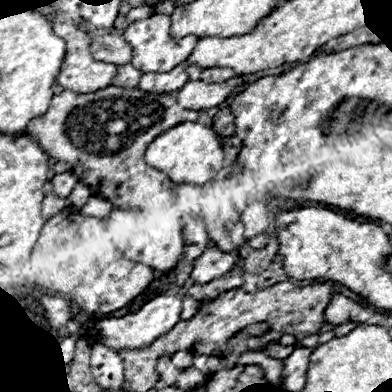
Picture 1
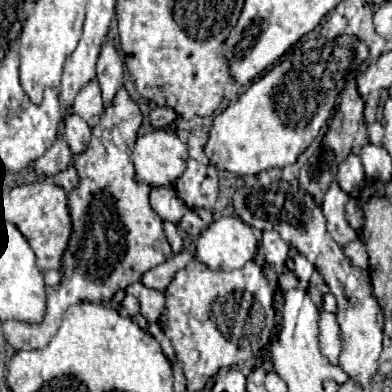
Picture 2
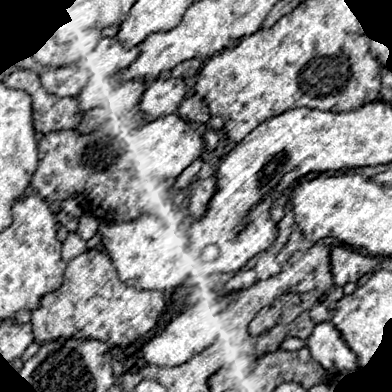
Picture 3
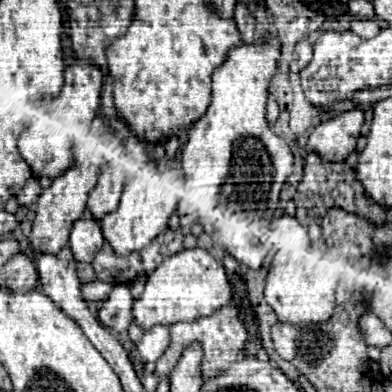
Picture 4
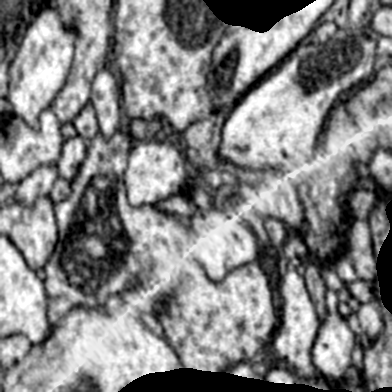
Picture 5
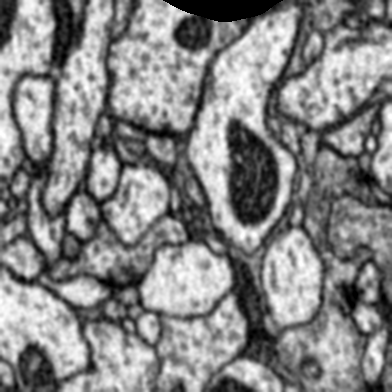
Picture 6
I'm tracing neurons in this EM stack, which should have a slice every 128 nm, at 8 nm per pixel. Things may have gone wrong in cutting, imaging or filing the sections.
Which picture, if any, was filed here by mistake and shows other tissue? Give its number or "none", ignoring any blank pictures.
none

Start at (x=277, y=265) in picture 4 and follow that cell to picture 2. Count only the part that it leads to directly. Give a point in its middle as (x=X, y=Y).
(x=297, y=358)

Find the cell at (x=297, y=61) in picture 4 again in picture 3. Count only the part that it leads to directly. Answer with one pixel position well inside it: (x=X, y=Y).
(x=391, y=178)

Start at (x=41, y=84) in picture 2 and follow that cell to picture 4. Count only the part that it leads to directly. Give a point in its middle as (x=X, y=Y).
(x=45, y=145)

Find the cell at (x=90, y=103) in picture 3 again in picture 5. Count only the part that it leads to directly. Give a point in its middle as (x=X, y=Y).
(x=19, y=151)

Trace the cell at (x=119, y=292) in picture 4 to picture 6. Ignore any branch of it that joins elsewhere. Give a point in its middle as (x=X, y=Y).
(x=114, y=311)

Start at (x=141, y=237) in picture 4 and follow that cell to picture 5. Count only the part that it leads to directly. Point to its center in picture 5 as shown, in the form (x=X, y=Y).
(x=155, y=173)

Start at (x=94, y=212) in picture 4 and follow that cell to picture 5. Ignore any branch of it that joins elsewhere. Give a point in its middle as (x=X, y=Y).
(x=105, y=93)

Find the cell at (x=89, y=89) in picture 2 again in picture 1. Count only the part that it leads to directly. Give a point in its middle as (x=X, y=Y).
(x=218, y=75)

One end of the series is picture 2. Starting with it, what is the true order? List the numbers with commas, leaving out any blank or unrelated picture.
2, 5, 1, 3, 6, 4

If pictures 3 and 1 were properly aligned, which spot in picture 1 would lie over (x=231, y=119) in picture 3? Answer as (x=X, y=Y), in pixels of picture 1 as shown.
(x=245, y=141)

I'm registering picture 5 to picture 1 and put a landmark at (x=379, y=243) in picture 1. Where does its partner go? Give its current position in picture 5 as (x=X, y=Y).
(x=309, y=62)

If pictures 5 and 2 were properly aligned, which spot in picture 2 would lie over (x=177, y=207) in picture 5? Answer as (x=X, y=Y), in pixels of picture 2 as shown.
(x=181, y=203)

